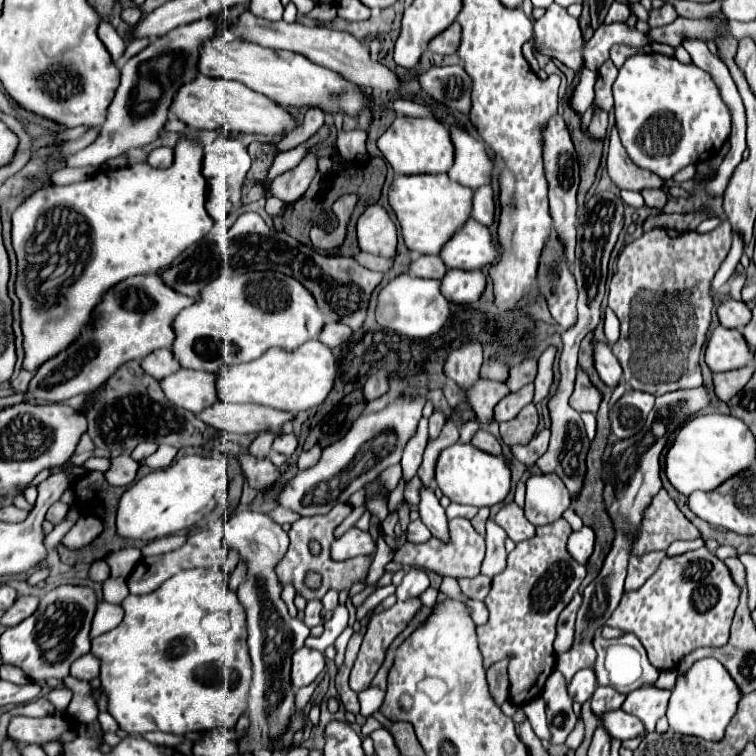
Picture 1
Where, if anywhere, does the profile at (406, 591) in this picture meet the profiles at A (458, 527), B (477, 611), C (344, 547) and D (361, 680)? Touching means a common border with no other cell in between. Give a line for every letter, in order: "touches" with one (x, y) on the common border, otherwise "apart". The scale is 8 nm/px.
A: touches (416, 567)
B: apart
C: apart
D: touches (407, 600)

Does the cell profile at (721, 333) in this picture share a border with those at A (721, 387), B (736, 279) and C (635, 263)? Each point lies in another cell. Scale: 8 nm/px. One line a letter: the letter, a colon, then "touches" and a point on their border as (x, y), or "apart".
A: touches (731, 370)
B: apart
C: touches (706, 339)

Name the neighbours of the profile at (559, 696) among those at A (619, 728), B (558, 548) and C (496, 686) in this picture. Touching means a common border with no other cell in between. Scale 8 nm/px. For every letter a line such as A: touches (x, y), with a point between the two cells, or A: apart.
A: apart
B: touches (546, 681)
C: apart

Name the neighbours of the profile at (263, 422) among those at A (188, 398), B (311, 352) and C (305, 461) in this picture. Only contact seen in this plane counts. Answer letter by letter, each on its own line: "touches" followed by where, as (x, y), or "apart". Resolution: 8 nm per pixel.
A: touches (206, 407)
B: touches (256, 404)
C: apart

